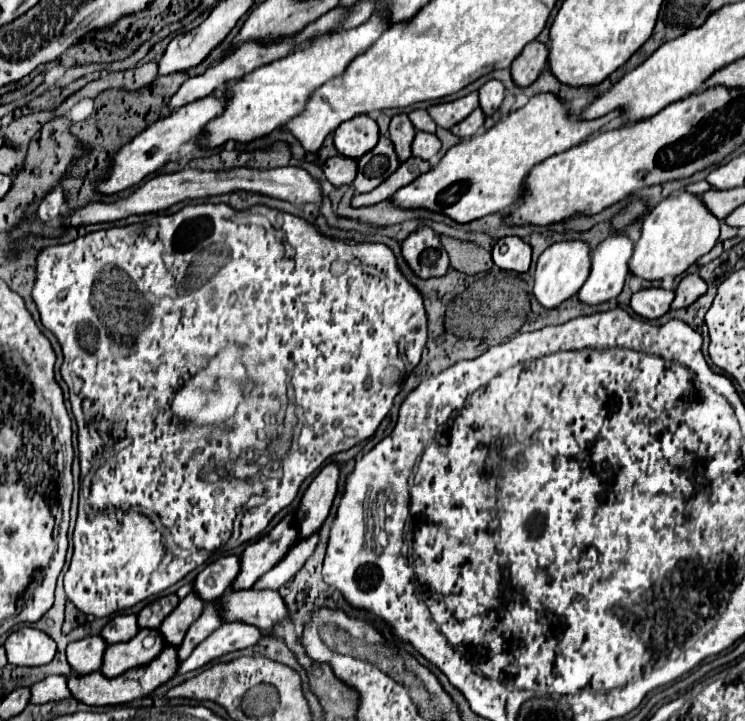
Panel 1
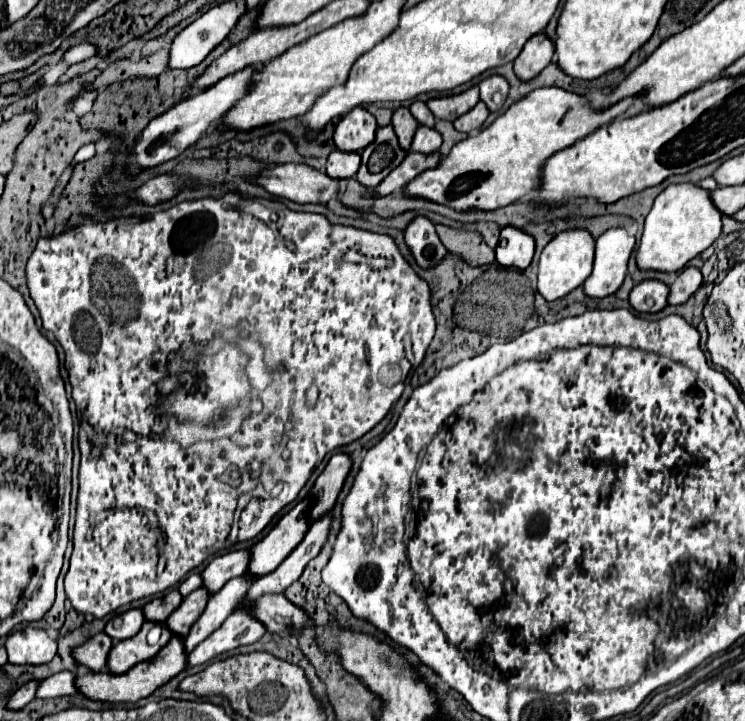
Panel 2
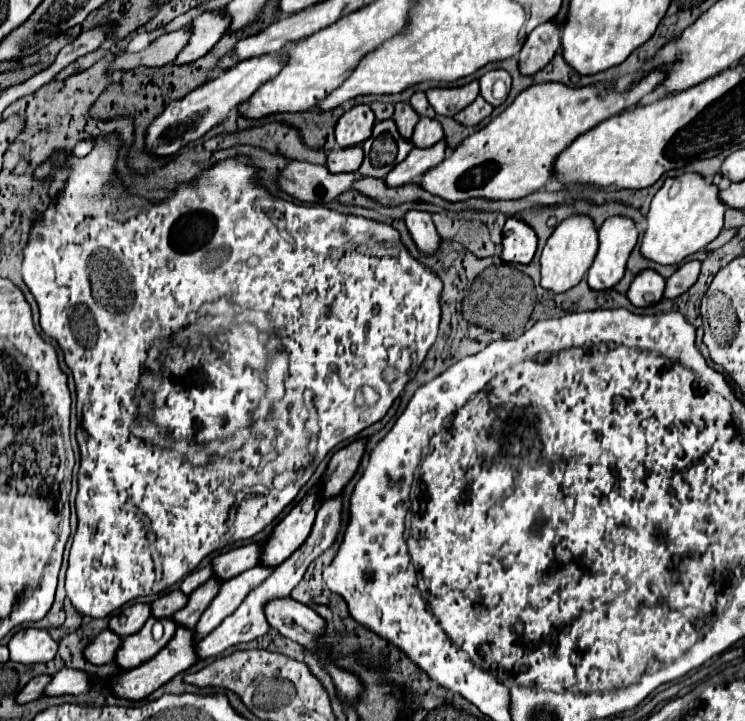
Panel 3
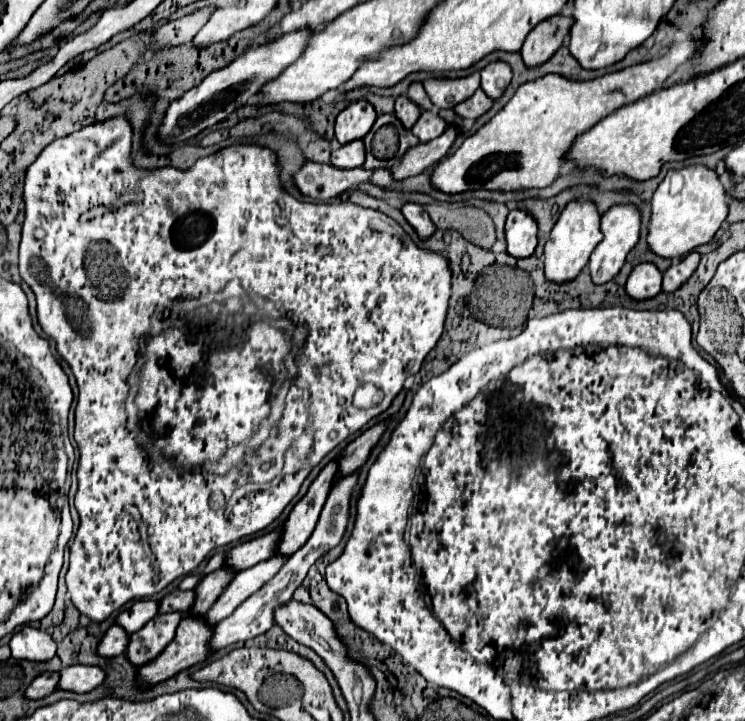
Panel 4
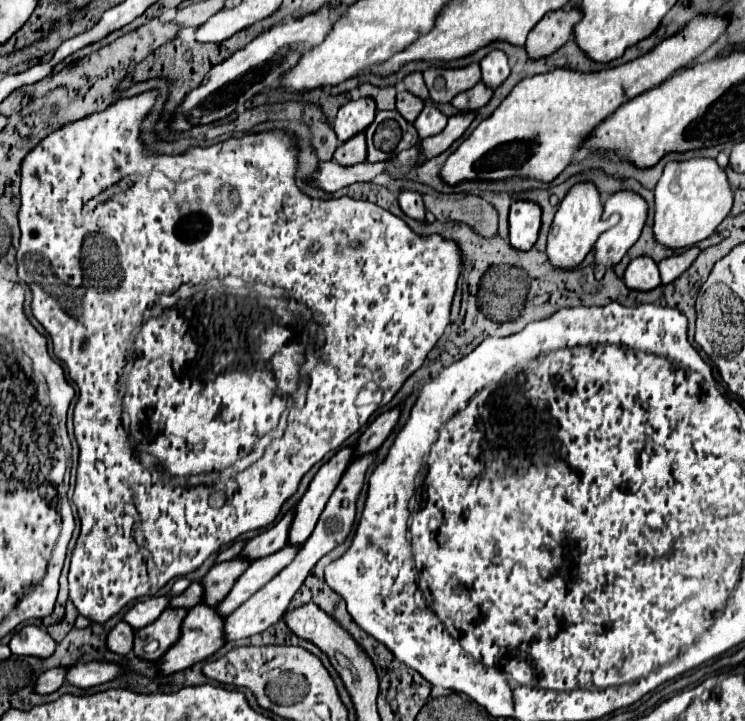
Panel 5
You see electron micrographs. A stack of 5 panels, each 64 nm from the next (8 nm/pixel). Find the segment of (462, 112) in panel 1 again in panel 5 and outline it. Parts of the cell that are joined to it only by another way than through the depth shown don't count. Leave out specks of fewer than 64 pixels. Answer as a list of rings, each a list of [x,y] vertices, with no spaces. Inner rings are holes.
[[[472,62],[462,68],[438,68],[430,66],[424,72],[424,82],[434,102],[450,102],[452,96],[472,88],[480,80],[480,64]]]

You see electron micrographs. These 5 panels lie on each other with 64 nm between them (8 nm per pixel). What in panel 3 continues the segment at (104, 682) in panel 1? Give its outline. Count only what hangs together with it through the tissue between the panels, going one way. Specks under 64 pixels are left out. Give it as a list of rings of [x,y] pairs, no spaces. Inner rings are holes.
[[[178,626],[174,638],[170,640],[170,644],[160,650],[152,660],[136,666],[134,670],[126,670],[126,674],[120,674],[112,680],[112,690],[116,696],[122,696],[122,698],[130,698],[130,700],[142,700],[146,698],[148,694],[152,694],[156,688],[160,688],[162,684],[166,684],[168,680],[172,680],[176,674],[180,672],[186,672],[192,664],[198,662],[198,656],[196,656],[196,642],[194,642],[194,630],[192,628],[186,628],[186,626]]]

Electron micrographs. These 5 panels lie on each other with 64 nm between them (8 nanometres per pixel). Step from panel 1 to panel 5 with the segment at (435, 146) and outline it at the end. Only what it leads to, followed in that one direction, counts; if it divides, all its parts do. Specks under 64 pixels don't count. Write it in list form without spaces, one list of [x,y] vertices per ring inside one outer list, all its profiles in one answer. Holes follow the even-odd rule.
[[[426,104],[418,114],[418,118],[414,120],[414,128],[418,130],[420,138],[428,138],[428,136],[434,136],[436,132],[442,132],[446,120],[448,120],[446,114],[442,114],[436,106]]]

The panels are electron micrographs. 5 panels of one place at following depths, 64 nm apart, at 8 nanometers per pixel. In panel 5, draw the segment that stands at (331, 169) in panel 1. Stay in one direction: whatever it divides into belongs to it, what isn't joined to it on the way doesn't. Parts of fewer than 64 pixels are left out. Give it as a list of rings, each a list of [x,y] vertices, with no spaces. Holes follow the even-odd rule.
[[[358,132],[350,140],[346,140],[342,146],[338,146],[336,152],[334,152],[334,160],[338,164],[342,164],[342,166],[364,162],[366,160],[366,140],[364,140],[364,132]]]

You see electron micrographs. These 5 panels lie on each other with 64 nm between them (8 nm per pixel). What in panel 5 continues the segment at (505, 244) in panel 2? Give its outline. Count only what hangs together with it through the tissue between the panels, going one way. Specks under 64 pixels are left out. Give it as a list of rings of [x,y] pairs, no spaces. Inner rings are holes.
[[[516,200],[510,206],[510,244],[518,250],[534,246],[540,230],[542,208],[532,200]]]

